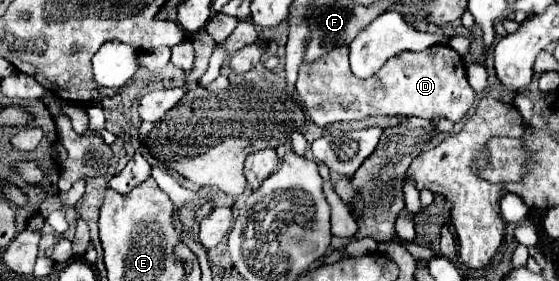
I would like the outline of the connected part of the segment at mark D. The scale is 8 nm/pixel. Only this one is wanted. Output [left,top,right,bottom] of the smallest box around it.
[297,45,475,127]

